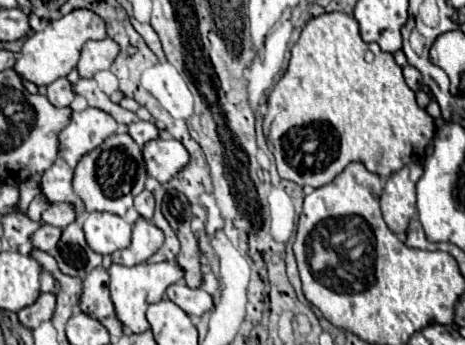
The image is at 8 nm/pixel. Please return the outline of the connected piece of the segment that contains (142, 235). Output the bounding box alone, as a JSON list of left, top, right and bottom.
[120,217,164,265]

